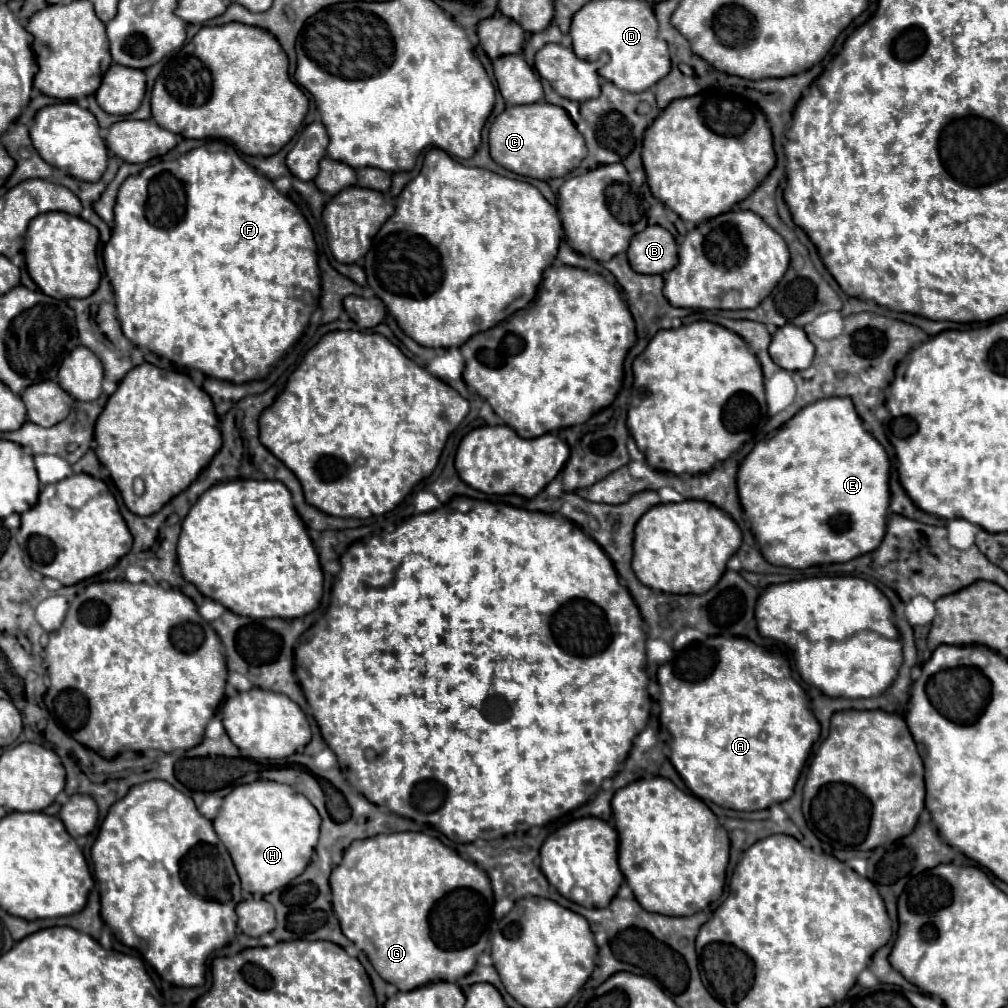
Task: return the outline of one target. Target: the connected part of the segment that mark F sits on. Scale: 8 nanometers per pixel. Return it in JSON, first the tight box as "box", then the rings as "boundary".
{"box":[102,140,320,384],"boundary":[[[212,140],[200,148],[194,148],[182,154],[178,160],[172,162],[154,162],[146,166],[140,174],[126,178],[120,186],[116,208],[114,208],[114,230],[110,242],[104,246],[102,260],[106,268],[106,276],[114,288],[116,296],[116,312],[122,332],[128,340],[132,340],[138,348],[150,350],[162,358],[168,358],[176,366],[182,368],[196,368],[206,376],[244,384],[250,380],[260,380],[270,374],[270,368],[284,356],[284,352],[300,338],[304,328],[310,322],[312,312],[320,304],[320,270],[316,260],[316,242],[310,224],[300,214],[298,206],[280,194],[272,180],[256,172],[250,164],[246,164],[238,152],[224,140]]]}

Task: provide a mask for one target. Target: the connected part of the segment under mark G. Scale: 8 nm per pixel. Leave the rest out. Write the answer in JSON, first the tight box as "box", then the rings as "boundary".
{"box":[330,832,494,992],"boundary":[[[392,832],[352,842],[342,864],[334,868],[330,886],[344,936],[362,948],[376,972],[398,990],[406,992],[440,980],[456,982],[472,972],[476,958],[488,946],[486,930],[494,906],[488,874],[424,832]]]}

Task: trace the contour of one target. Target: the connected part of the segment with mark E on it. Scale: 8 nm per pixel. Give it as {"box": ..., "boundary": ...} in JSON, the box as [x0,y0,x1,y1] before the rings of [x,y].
{"box":[738,398,890,568],"boundary":[[[822,398],[818,402],[808,404],[806,408],[802,408],[794,418],[790,418],[784,426],[778,428],[778,432],[772,438],[766,438],[762,442],[758,442],[754,446],[754,450],[746,456],[746,460],[740,466],[738,472],[738,494],[740,494],[740,502],[744,508],[746,518],[750,520],[754,538],[758,542],[760,552],[764,554],[764,558],[774,564],[774,566],[788,566],[788,568],[810,568],[816,564],[834,564],[834,562],[848,562],[856,556],[874,552],[884,534],[886,534],[886,514],[888,514],[888,504],[890,504],[890,490],[888,490],[888,472],[890,472],[890,462],[888,456],[884,452],[884,448],[880,446],[880,442],[864,430],[864,424],[860,420],[860,416],[854,410],[854,404],[850,398]]]}

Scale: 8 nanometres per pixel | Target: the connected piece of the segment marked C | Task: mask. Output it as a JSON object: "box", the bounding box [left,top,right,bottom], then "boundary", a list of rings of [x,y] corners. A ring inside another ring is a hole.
{"box":[488,102,586,180],"boundary":[[[548,102],[506,106],[506,110],[490,126],[488,140],[490,156],[496,164],[514,174],[538,180],[562,178],[570,170],[574,170],[586,156],[586,142],[582,134],[578,134],[568,112]]]}

